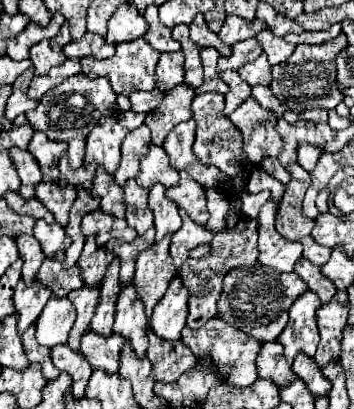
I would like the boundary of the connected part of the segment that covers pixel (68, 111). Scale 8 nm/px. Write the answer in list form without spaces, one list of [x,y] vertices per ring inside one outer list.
[[[77,73],[69,79],[65,79],[61,85],[57,85],[55,89],[47,91],[39,105],[33,111],[27,111],[27,119],[33,125],[35,131],[43,131],[49,139],[53,141],[65,141],[69,145],[67,153],[69,153],[69,163],[73,169],[83,165],[83,157],[85,157],[85,139],[89,135],[89,131],[97,125],[97,121],[105,115],[109,115],[109,111],[119,111],[117,103],[115,103],[115,93],[109,87],[109,81],[105,79],[89,79],[83,73]]]

